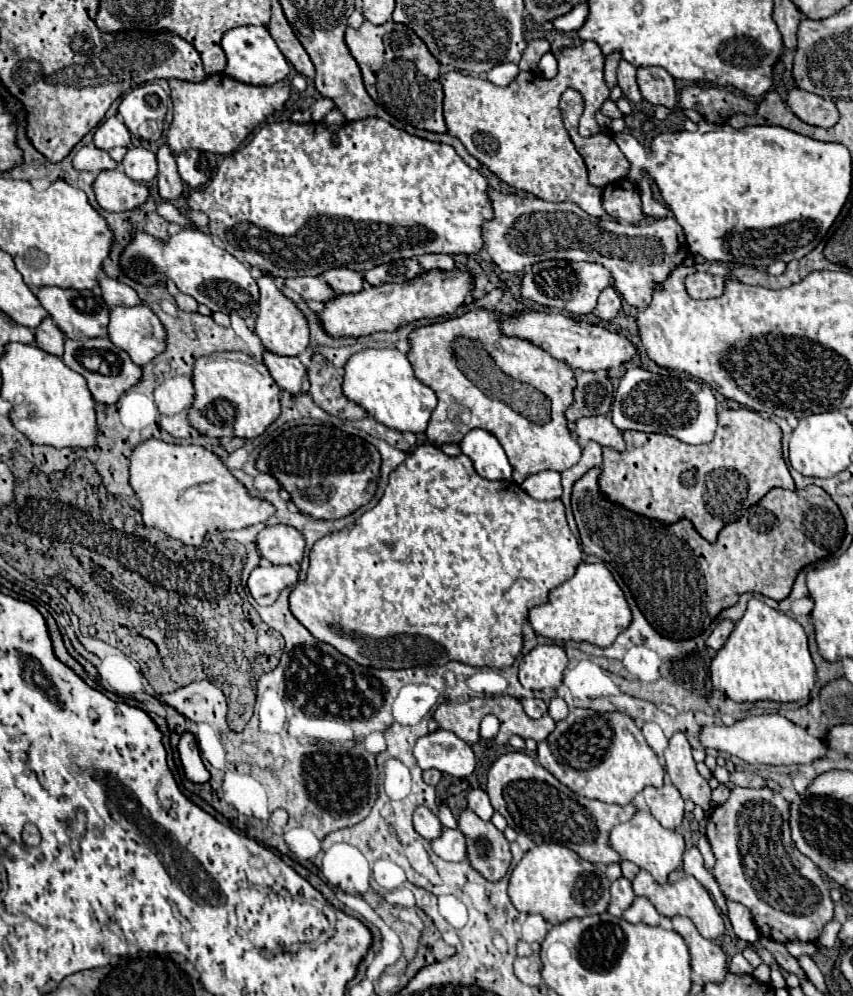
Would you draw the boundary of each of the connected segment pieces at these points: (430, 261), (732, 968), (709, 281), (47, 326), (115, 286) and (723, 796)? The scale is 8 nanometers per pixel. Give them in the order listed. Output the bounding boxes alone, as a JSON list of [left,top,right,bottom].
[[419,254,455,272],[729,954,753,974],[685,272,727,298],[33,318,63,356],[97,272,139,306],[709,784,729,810]]

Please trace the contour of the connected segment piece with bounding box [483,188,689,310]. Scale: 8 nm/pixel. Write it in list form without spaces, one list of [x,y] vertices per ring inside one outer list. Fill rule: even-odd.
[[[489,188],[487,196],[493,206],[493,218],[483,224],[483,248],[503,272],[521,272],[525,266],[545,260],[597,262],[611,272],[619,294],[639,310],[651,304],[655,284],[665,282],[671,270],[683,264],[689,254],[683,230],[673,218],[623,224],[593,218],[573,202],[547,202],[535,196],[505,194],[497,188]]]

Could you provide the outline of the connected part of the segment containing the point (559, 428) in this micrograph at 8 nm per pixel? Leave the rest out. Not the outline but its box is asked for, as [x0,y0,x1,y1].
[407,310,581,484]

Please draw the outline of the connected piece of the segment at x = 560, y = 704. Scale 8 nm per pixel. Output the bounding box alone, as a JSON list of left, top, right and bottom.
[547,698,569,722]

